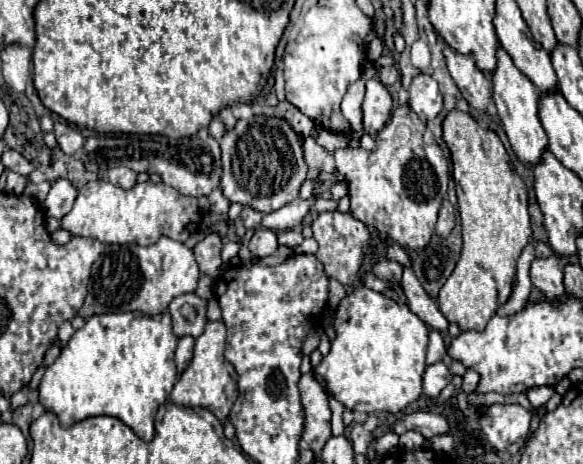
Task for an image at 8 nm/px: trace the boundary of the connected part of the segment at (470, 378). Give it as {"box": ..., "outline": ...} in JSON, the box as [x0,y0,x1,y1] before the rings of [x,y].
{"box":[461,369,479,393],"outline":[[[467,369],[465,375],[463,375],[463,385],[461,385],[461,389],[463,389],[465,393],[471,393],[477,383],[479,383],[479,373],[477,373],[475,369]]]}

